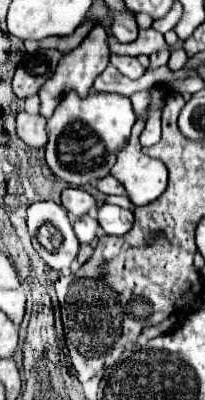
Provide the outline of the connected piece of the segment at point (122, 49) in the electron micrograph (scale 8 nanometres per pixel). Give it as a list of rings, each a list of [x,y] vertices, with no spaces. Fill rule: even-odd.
[[[152,27],[148,29],[139,29],[138,39],[132,41],[132,43],[118,43],[114,41],[110,51],[112,53],[118,53],[118,55],[150,55],[154,51],[160,51],[160,49],[170,49],[164,41],[164,35],[154,31]]]

